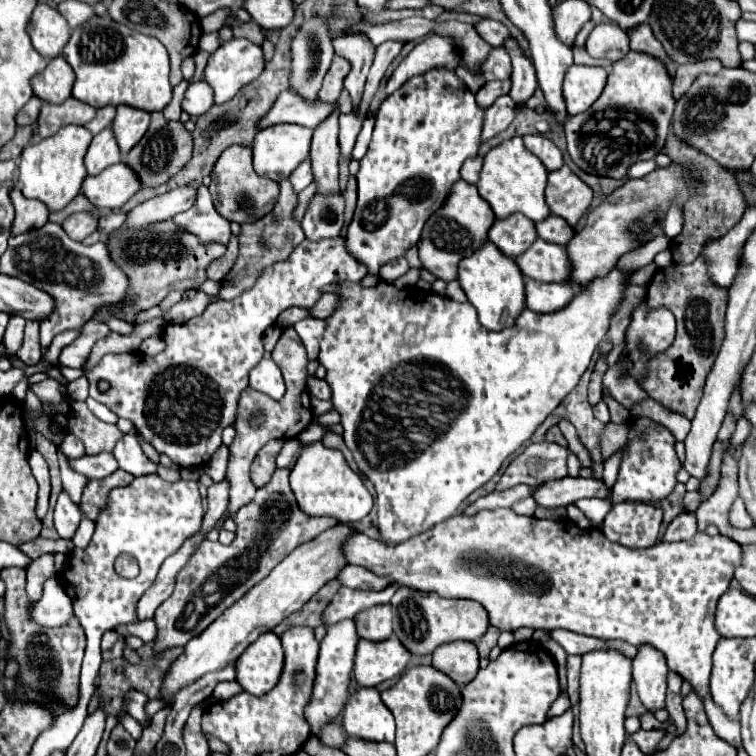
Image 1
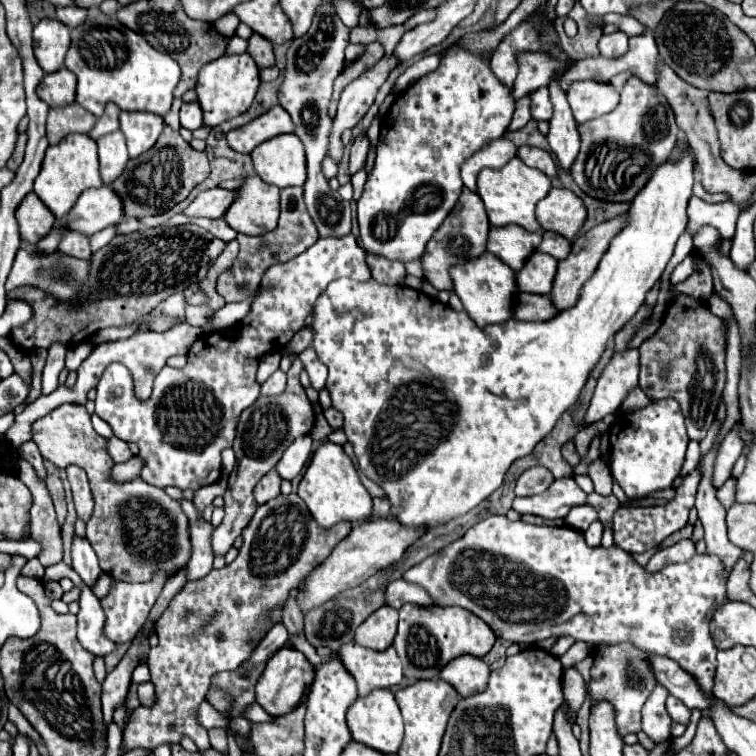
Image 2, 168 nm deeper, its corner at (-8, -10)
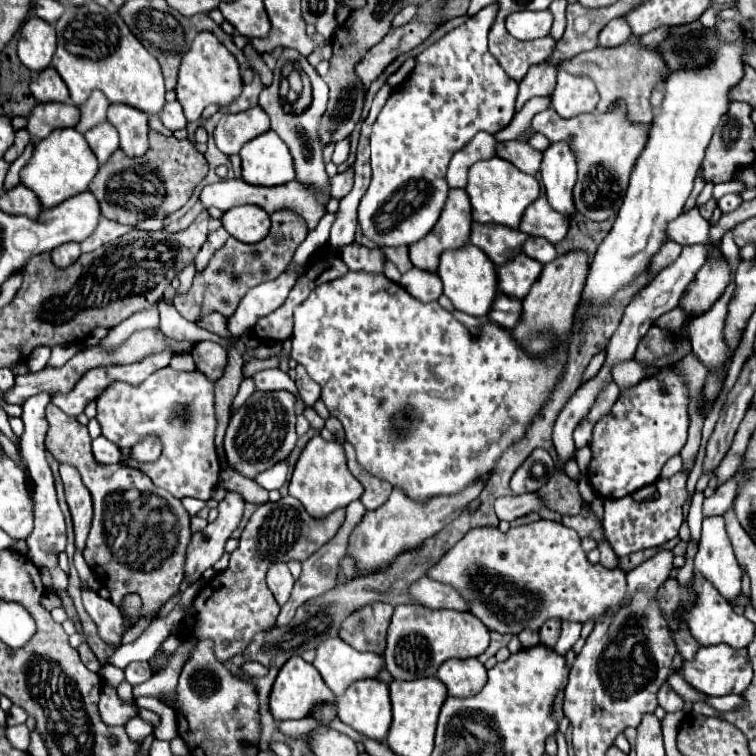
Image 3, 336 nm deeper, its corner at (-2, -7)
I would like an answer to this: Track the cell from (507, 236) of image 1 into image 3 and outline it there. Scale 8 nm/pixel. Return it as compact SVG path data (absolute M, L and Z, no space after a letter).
M472 224L470 242L478 246L496 266L506 264L516 254L522 252L522 244L526 242L528 234L522 230L514 230L502 224Z

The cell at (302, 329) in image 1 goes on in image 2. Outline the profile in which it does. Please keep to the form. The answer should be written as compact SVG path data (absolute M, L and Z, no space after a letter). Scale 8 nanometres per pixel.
M308 347L308 349L302 351L298 357L300 357L300 361L302 361L302 365L304 365L304 369L306 369L308 377L310 377L310 385L312 385L316 391L322 391L322 387L324 387L324 383L326 383L326 367L322 367L322 363L318 361L314 349Z

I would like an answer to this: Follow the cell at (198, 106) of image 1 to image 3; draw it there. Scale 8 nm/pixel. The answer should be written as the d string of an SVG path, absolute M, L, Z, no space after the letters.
M174 100L174 102L168 102L164 108L162 108L162 112L160 112L160 118L162 118L162 122L164 122L164 126L166 128L170 128L172 132L174 130L184 130L186 128L186 116L184 116L184 110L182 110L182 106Z

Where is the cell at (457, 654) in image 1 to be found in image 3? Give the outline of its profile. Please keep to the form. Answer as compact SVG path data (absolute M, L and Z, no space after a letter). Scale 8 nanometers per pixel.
M476 658L446 660L438 668L436 678L444 682L450 696L458 696L458 698L468 698L468 696L478 694L488 682L486 668Z

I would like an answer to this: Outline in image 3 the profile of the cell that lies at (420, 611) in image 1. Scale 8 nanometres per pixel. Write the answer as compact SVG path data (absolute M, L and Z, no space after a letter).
M400 604L394 608L388 626L388 644L384 650L386 670L394 680L416 680L436 676L436 670L450 658L476 658L490 642L488 628L470 612L428 610L420 604Z

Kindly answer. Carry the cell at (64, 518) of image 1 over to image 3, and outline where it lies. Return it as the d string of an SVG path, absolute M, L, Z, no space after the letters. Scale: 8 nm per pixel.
M82 586L82 604L86 612L92 616L92 620L98 626L98 632L102 640L110 646L120 646L122 638L122 616L118 606L110 604L110 600L104 600L98 592L90 590L90 586Z

